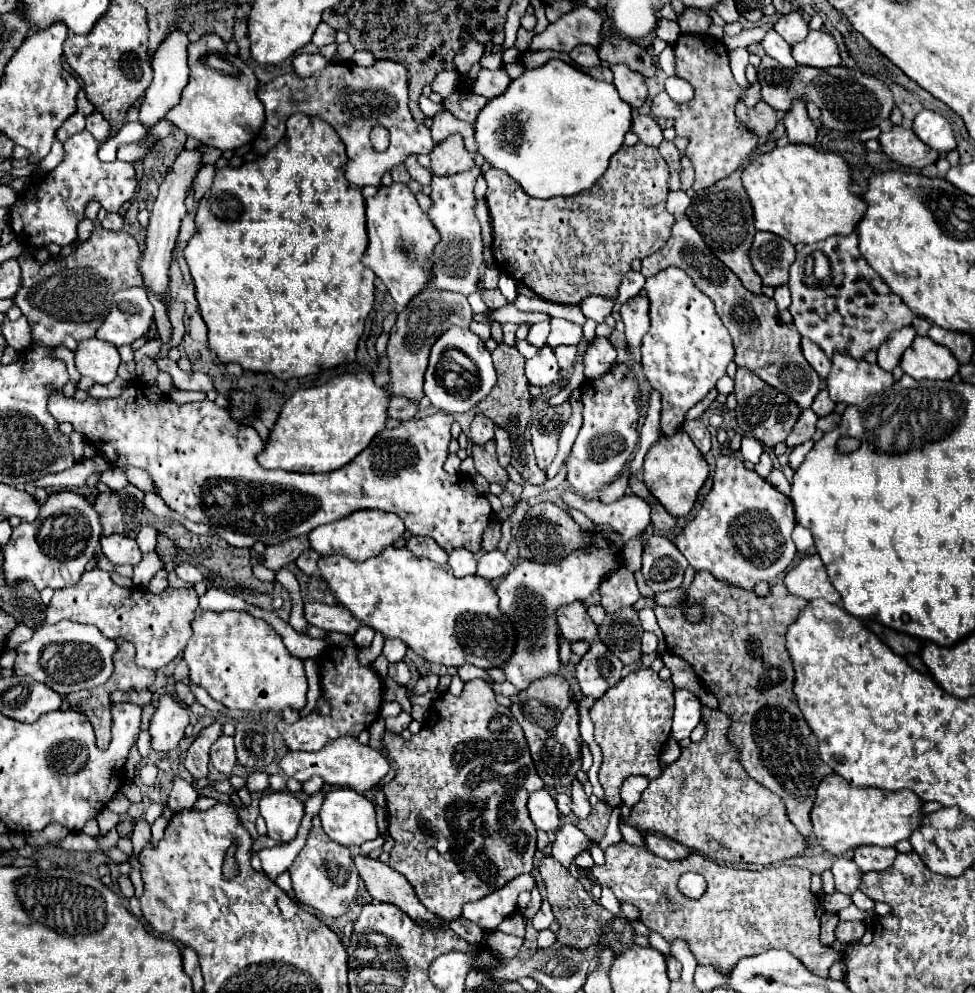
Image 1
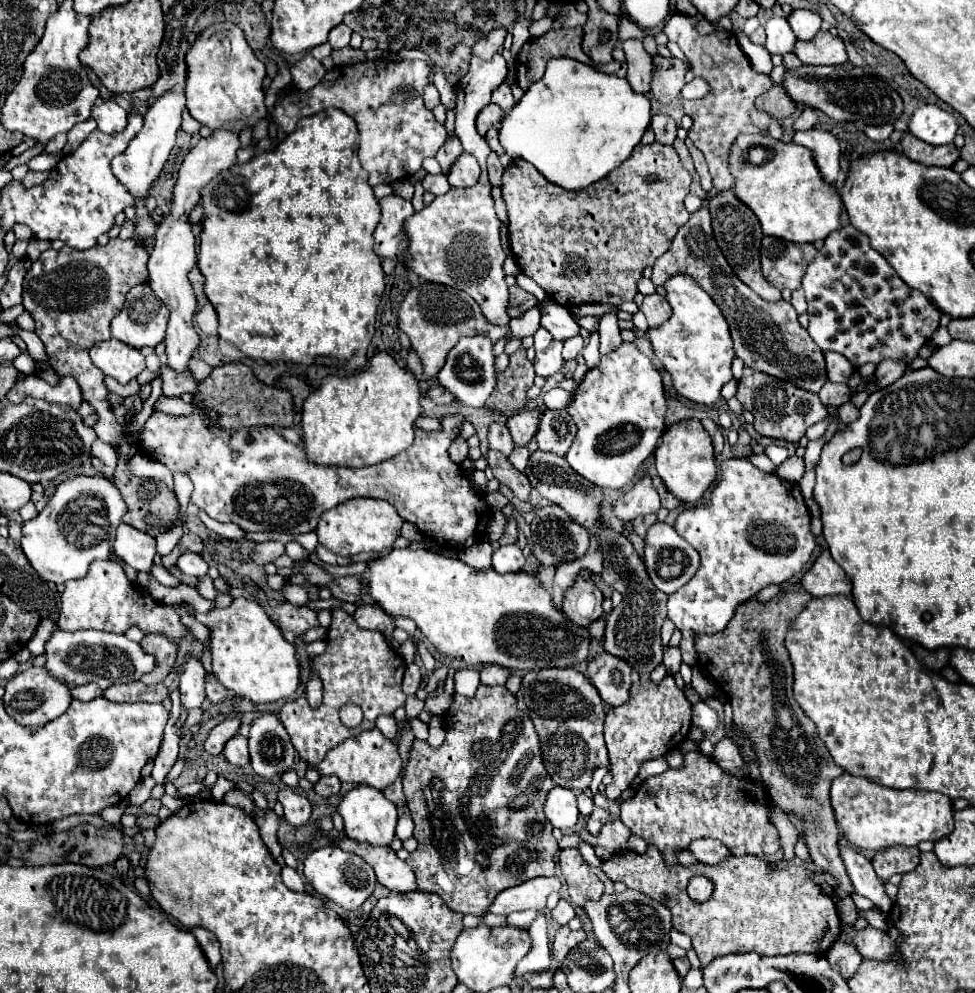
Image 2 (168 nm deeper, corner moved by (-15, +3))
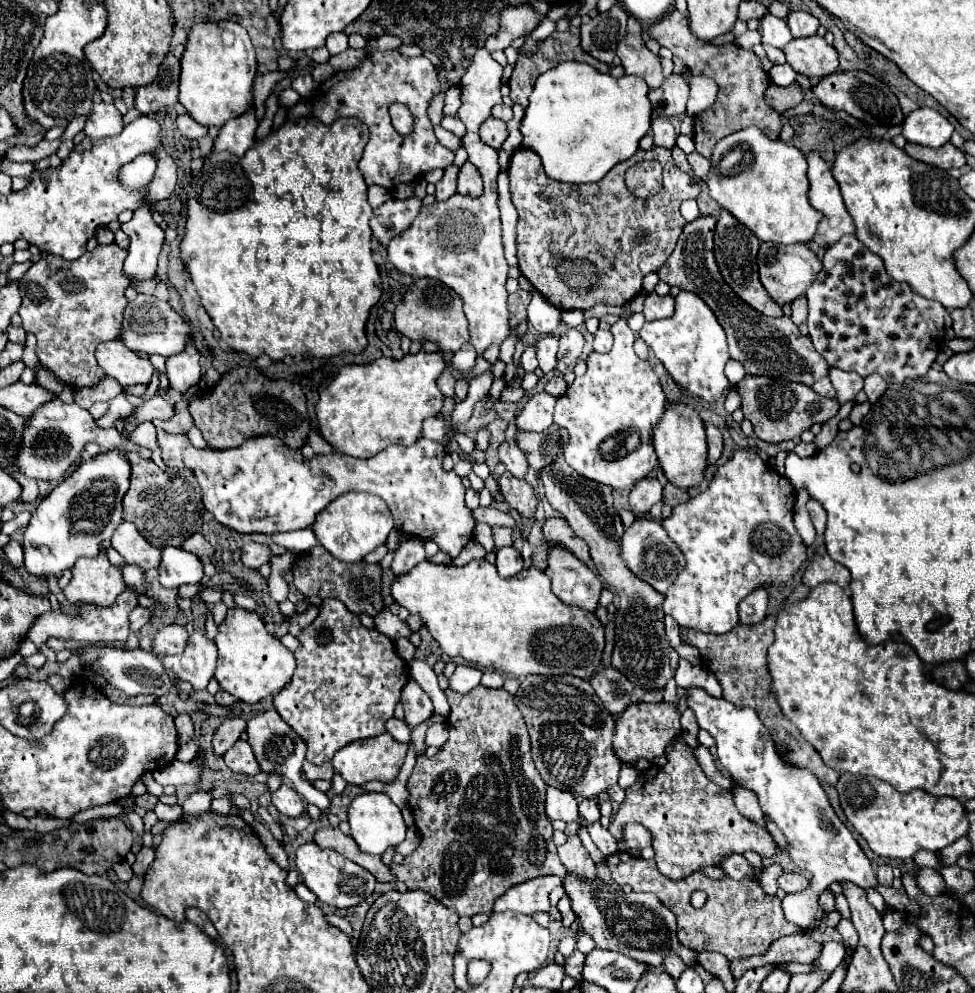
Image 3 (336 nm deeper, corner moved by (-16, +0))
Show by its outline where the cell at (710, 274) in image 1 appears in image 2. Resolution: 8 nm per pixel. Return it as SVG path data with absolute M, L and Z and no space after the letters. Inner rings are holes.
M701 207L697 213L693 213L691 219L679 229L669 251L655 261L651 281L655 285L663 285L669 277L677 273L691 275L721 307L731 329L735 353L745 361L747 367L773 375L777 379L787 379L811 393L821 391L823 383L827 383L823 351L815 347L815 341L811 339L809 331L799 325L797 313L789 301L781 299L777 303L767 303L765 299L759 299L759 295L755 295L751 287L743 285L743 281L735 275L735 271L731 269L731 265L727 263L713 239L711 217L707 207Z

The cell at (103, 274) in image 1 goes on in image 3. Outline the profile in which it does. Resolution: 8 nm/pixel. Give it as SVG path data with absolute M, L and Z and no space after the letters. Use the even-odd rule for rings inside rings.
M118 244L96 246L94 252L86 252L74 262L68 262L58 256L42 256L18 282L22 296L18 314L22 318L22 328L36 336L36 354L40 358L40 364L68 386L92 386L100 378L104 378L104 372L96 362L94 350L100 342L116 340L122 330L122 314L126 308L124 290L130 286L130 280L122 274L124 258L126 250L122 250Z

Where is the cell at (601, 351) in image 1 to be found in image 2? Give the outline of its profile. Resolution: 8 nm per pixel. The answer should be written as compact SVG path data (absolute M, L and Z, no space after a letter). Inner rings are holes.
M611 309L599 319L599 333L601 333L599 351L601 351L601 355L615 351L615 347L619 347L623 343L619 331L621 329L619 329L619 319L617 319L617 309Z

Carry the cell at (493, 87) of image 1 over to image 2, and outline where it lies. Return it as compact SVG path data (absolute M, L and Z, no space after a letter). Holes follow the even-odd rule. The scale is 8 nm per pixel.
M503 81L495 91L493 91L493 101L503 109L503 111L511 111L511 107L515 105L513 101L513 93L509 87L509 81Z

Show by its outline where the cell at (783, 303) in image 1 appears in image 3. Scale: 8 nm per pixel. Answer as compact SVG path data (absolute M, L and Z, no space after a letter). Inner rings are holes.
M800 296L792 302L792 322L796 326L800 326L802 322L806 322L808 316L808 306L806 306L806 296Z

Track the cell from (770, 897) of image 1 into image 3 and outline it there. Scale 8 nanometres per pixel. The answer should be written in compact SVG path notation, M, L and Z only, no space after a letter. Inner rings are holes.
M616 852L606 858L606 864L612 872L612 878L624 886L628 884L634 892L652 892L660 898L660 902L670 908L678 922L678 940L694 952L720 952L730 962L736 958L748 958L756 954L764 954L768 946L788 934L804 932L802 928L784 920L780 898L768 896L760 888L760 882L754 878L746 880L712 880L702 872L696 872L682 880L670 880L656 868L654 860L634 858L628 852ZM702 890L706 892L706 904L696 910L690 904L690 894Z

